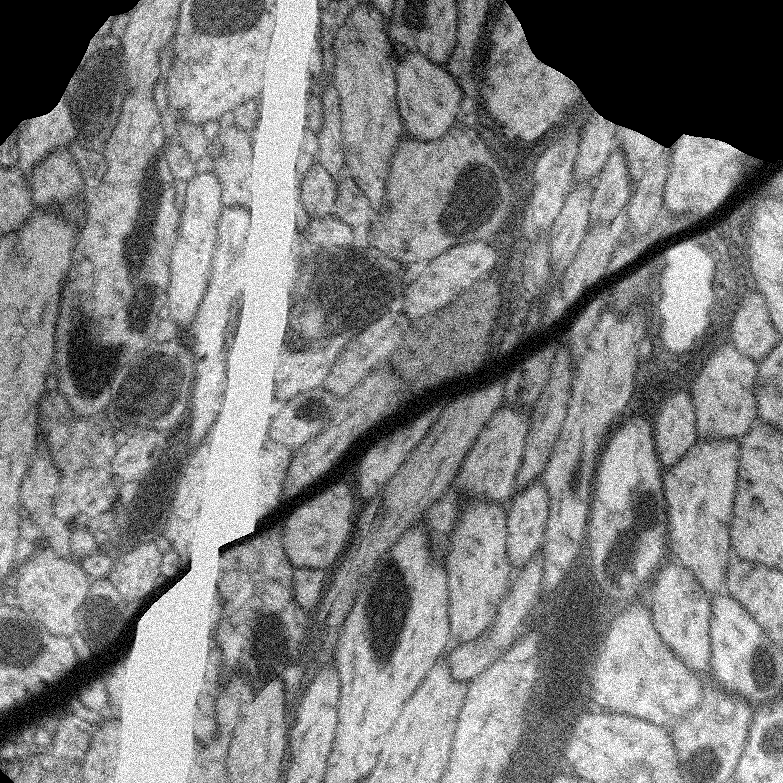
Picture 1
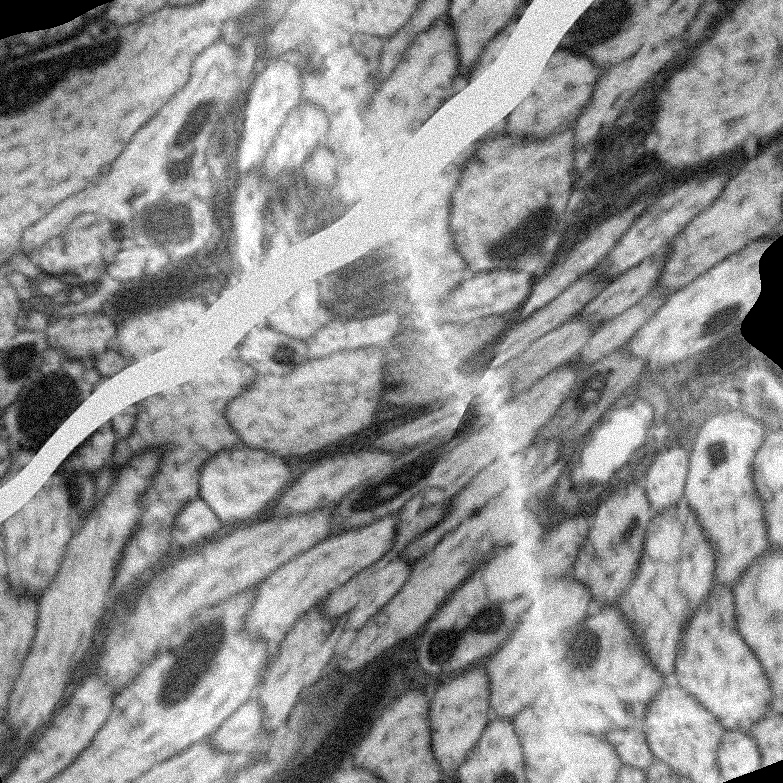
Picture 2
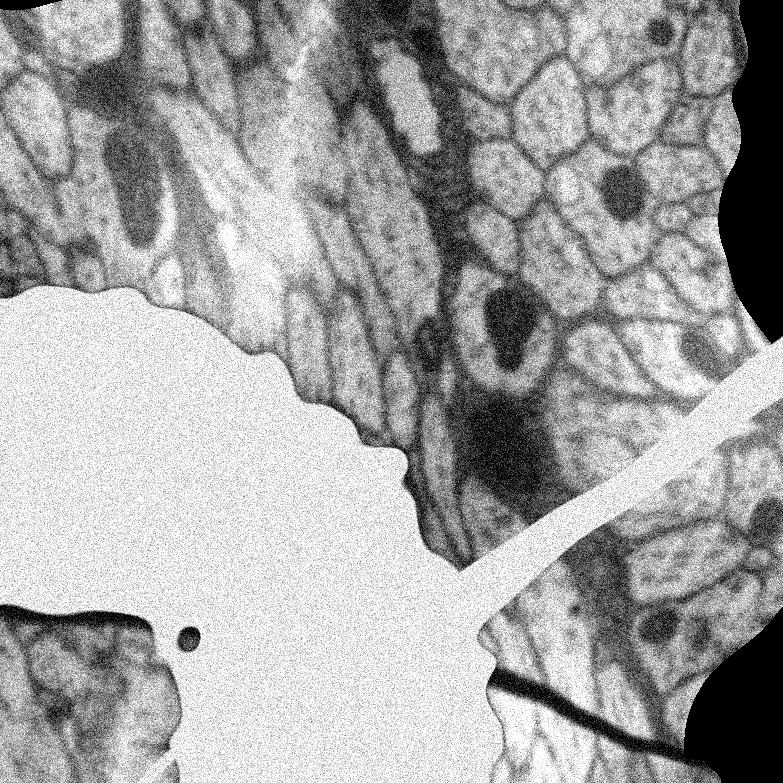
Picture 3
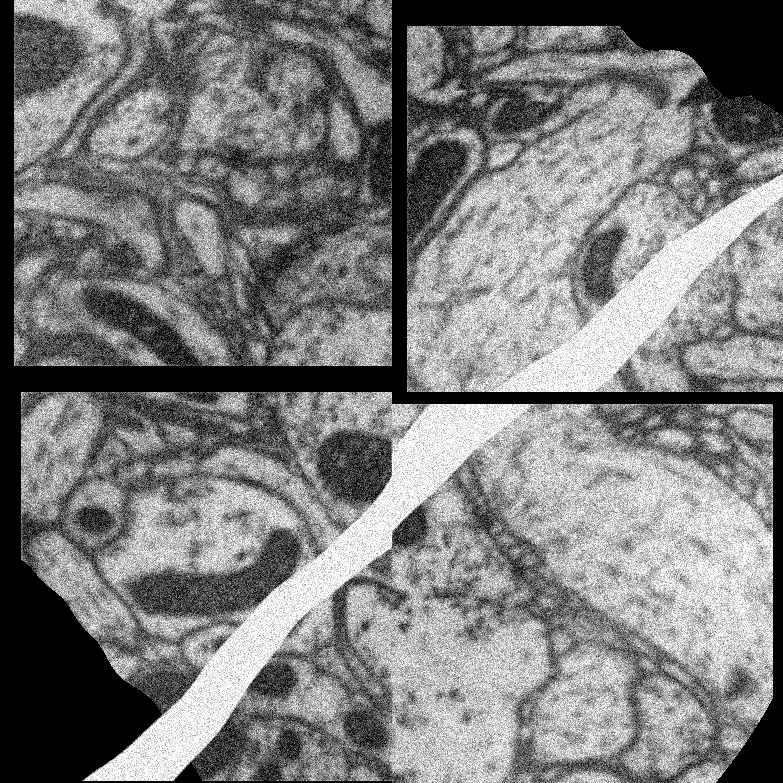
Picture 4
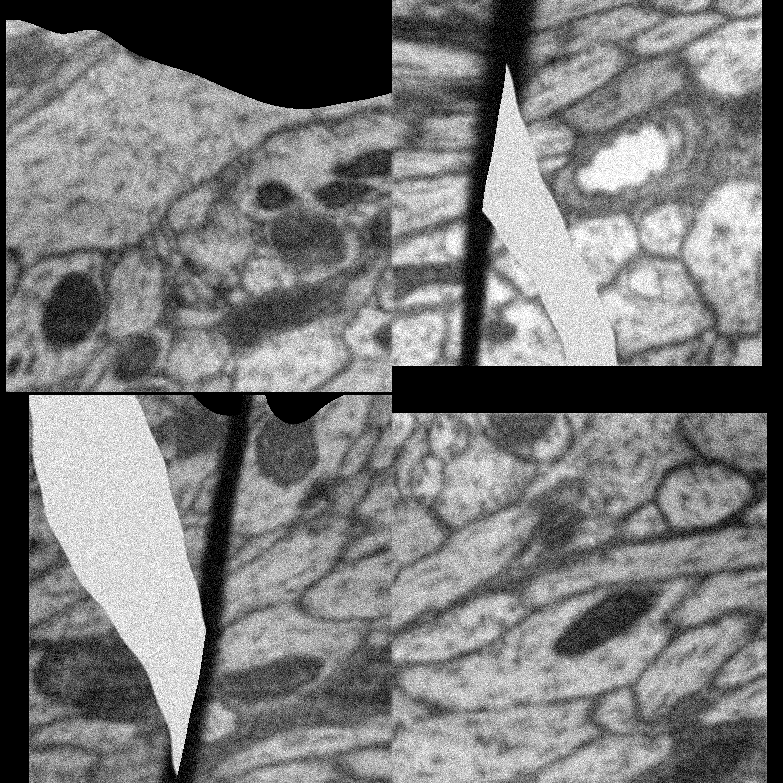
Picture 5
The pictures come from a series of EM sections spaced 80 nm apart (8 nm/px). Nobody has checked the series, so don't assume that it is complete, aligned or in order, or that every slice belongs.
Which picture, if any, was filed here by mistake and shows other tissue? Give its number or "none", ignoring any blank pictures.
4

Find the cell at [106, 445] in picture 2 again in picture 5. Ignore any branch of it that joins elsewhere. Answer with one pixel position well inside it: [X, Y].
[526, 417]

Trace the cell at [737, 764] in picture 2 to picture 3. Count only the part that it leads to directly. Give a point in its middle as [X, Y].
[686, 123]

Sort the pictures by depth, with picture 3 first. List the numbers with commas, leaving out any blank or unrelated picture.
3, 1, 5, 2

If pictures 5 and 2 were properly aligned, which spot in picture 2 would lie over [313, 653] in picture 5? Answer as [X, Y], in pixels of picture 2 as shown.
[544, 191]

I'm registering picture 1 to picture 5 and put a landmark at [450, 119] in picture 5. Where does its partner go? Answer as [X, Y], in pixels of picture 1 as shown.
[507, 396]

